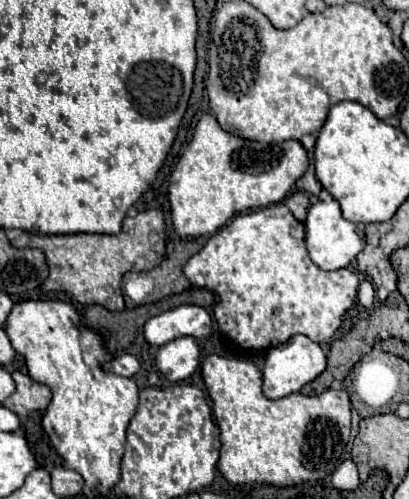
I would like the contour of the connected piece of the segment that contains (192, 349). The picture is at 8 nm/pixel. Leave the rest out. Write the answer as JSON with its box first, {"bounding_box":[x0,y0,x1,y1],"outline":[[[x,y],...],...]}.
{"bounding_box":[156,338,200,382],"outline":[[[176,338],[160,346],[156,354],[156,364],[160,372],[170,382],[180,382],[190,378],[200,364],[200,348],[194,338]]]}

